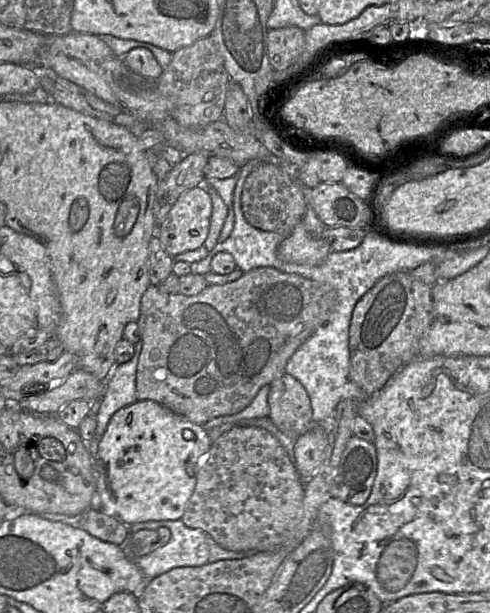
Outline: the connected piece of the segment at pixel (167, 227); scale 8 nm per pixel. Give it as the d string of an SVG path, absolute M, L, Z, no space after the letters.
M203 185L187 190L176 200L164 221L157 226L156 236L171 257L201 247L209 233L212 201Z

